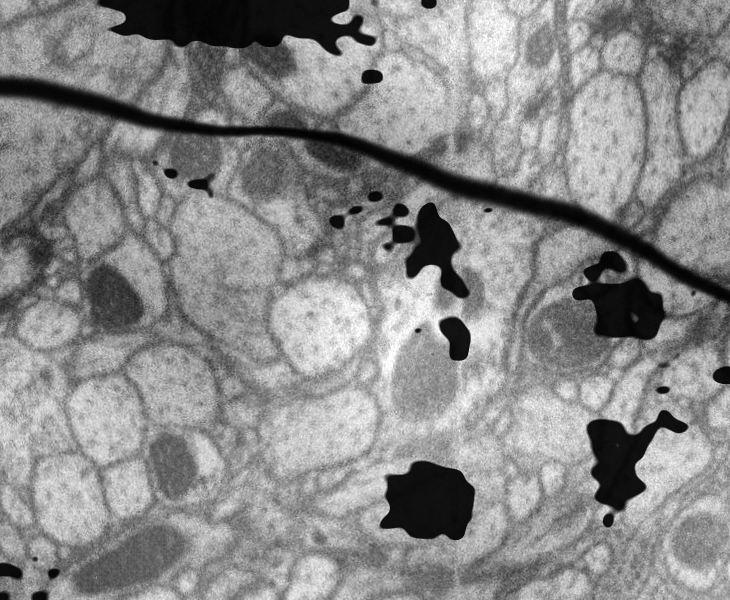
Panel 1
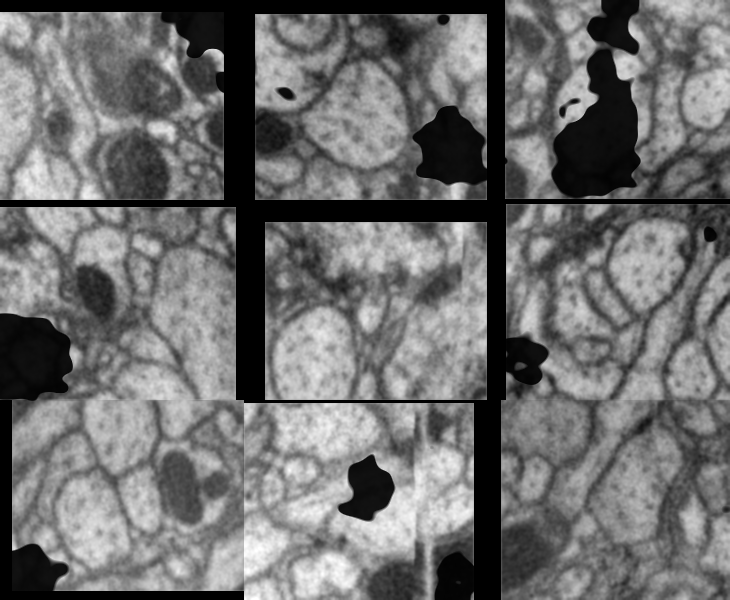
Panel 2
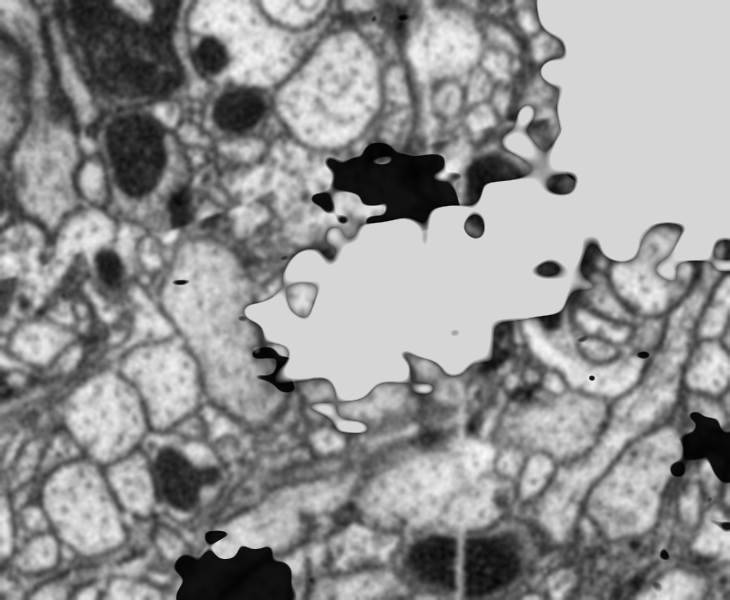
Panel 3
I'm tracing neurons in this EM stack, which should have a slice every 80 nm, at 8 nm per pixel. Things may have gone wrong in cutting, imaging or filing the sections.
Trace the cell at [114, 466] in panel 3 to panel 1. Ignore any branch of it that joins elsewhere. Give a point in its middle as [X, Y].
[127, 490]

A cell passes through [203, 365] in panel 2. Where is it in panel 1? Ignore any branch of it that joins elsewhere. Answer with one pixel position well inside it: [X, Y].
[223, 255]

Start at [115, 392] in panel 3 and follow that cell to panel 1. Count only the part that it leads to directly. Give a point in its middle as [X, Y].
[104, 415]

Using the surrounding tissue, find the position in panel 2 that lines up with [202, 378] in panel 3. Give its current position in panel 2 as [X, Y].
[189, 399]

